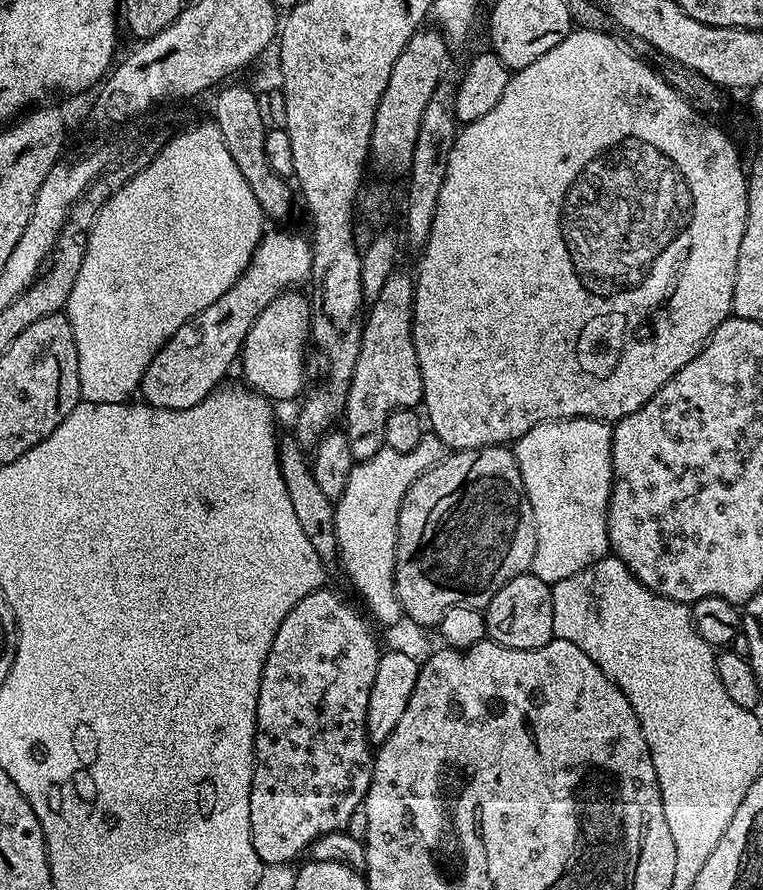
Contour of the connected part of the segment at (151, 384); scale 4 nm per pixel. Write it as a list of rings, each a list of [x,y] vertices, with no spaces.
[[[284,226],[273,228],[276,229],[273,232],[272,229],[265,231],[260,241],[256,243],[252,260],[238,278],[238,282],[234,282],[234,286],[230,286],[230,290],[226,290],[226,294],[222,294],[222,298],[218,298],[218,302],[210,302],[210,306],[206,306],[206,310],[194,314],[194,318],[190,318],[185,324],[178,326],[178,330],[174,330],[172,337],[160,347],[160,352],[154,354],[150,366],[146,366],[146,374],[142,374],[138,389],[139,395],[144,395],[141,396],[143,403],[148,407],[186,410],[198,406],[198,402],[205,400],[215,388],[221,387],[228,367],[231,364],[233,367],[237,363],[240,349],[244,347],[244,339],[254,318],[258,318],[258,314],[262,314],[262,310],[266,310],[266,306],[270,306],[270,302],[278,293],[295,289],[303,280],[305,283],[311,277],[311,243],[305,237],[303,240],[296,232],[287,232]]]

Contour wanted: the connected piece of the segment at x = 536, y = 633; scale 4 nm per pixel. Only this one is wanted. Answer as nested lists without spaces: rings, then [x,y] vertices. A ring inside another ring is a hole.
[[[525,574],[506,582],[498,594],[483,609],[487,639],[514,650],[534,650],[546,646],[553,640],[554,602],[552,585],[533,574]]]

